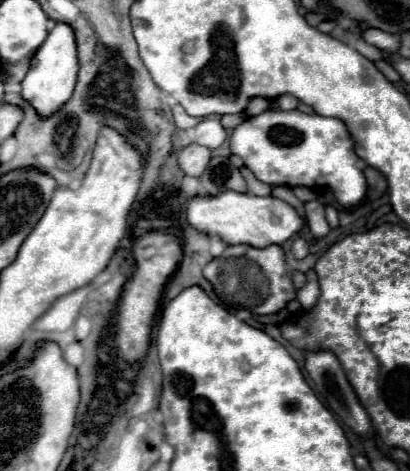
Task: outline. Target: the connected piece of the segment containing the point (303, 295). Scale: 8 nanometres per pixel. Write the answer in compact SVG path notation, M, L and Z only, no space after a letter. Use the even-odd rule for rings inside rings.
M309 270L305 276L307 276L307 282L305 282L305 286L297 292L297 300L299 300L299 304L301 304L305 310L309 310L309 308L313 308L313 304L315 304L317 298L319 298L319 282L317 282L317 276L315 276L315 270Z

